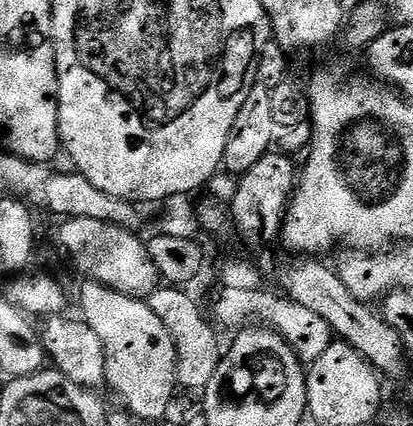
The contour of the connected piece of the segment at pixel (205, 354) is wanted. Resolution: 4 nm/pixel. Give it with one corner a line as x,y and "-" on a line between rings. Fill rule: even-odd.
160,286
147,299
148,306
160,317
161,322
169,328
173,336
174,348
178,356
178,372
176,383
183,389
206,389
209,380
213,378
213,372
219,366
223,352
214,328
203,316
194,298
182,287

